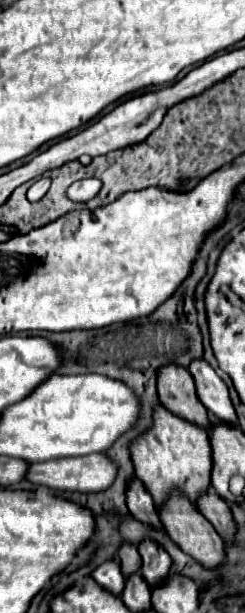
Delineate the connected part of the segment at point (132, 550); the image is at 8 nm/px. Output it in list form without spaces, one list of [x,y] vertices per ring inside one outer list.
[[[122,541],[120,549],[118,549],[118,559],[122,563],[122,573],[124,575],[132,575],[140,569],[142,565],[142,559],[140,559],[140,553],[138,553],[138,547],[134,543],[128,543],[128,541]]]

